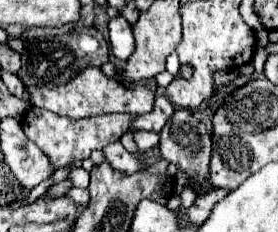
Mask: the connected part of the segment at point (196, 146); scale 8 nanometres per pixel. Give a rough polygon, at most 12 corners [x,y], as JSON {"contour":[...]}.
{"contour":[[183,108],[161,130],[161,156],[191,178],[201,196],[211,134]]}

